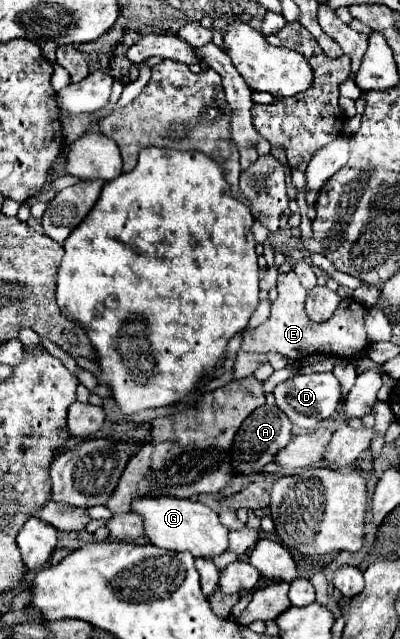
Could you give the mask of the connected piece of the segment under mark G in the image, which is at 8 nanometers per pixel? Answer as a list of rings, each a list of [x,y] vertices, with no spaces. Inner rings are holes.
[[[142,496],[132,502],[132,510],[144,518],[144,536],[158,548],[190,550],[192,556],[210,558],[228,548],[228,528],[218,520],[218,514],[202,502],[174,496]]]

